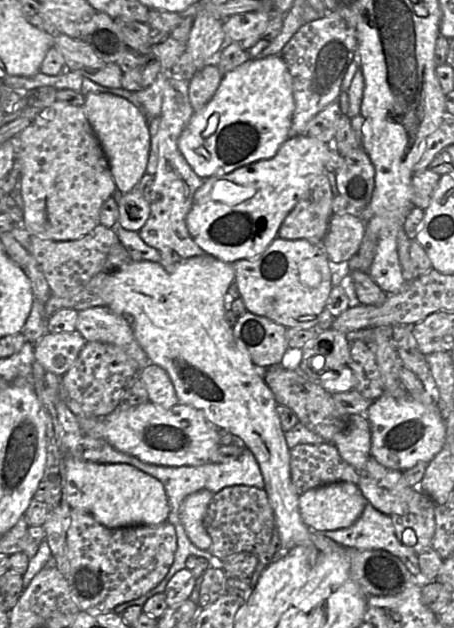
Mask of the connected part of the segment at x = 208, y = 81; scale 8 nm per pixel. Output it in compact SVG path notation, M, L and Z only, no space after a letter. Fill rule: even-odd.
M205 65L188 81L189 101L194 111L203 108L212 99L223 76L217 66Z

